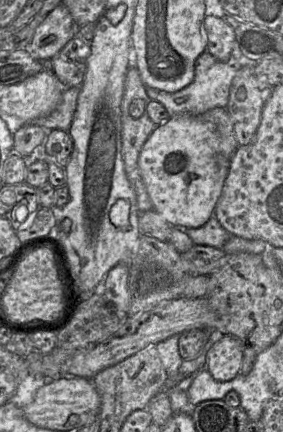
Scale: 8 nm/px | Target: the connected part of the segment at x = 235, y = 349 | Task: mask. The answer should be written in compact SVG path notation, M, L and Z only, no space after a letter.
M224 336L208 351L207 371L219 382L227 382L239 374L243 358L243 346L232 336Z

